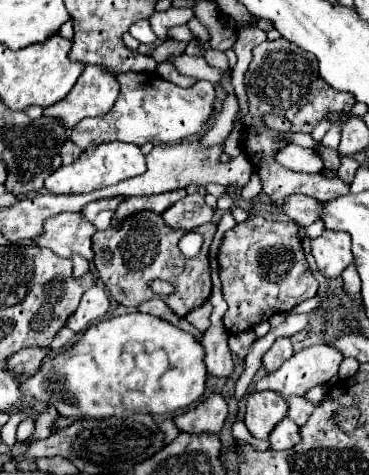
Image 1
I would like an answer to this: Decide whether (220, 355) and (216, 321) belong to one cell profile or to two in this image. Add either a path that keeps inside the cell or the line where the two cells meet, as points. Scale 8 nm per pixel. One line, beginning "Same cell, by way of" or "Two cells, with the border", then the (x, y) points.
Same cell, by way of (220, 338)

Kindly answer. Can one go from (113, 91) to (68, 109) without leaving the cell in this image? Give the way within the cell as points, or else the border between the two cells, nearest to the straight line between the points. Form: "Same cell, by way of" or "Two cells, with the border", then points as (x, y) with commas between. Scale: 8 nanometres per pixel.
Same cell, by way of (78, 104)

